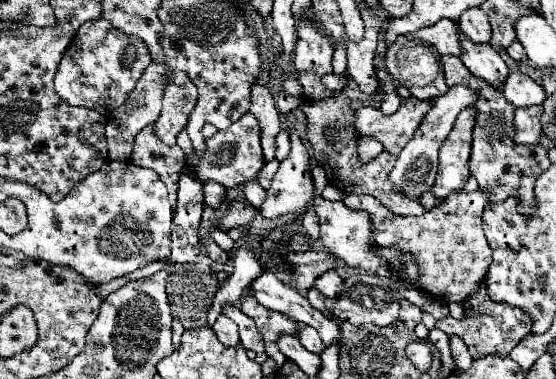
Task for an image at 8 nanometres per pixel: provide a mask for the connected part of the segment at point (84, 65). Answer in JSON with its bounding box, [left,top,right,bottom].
[55,19,151,113]

